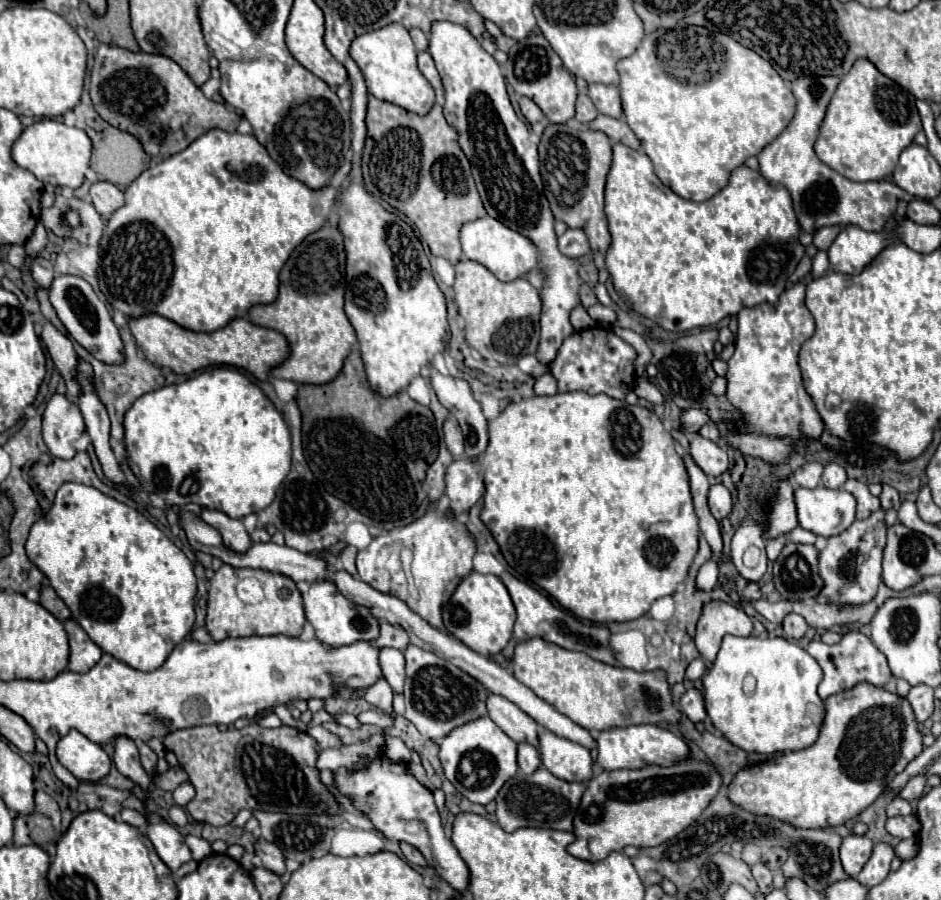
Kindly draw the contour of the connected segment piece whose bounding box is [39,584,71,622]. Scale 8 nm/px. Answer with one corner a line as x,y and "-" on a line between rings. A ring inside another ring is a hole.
45,584
45,586
43,586
39,604
41,604
45,610
49,610
49,612
51,612
57,620
61,620
61,622
65,622
65,620
69,620
69,618
71,618
69,608
65,606
65,602
61,602
61,598
55,594
55,590
53,590
49,584

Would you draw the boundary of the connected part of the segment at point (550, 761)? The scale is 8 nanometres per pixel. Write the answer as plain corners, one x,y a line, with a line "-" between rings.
541,728
539,742
541,762
557,778
567,782
587,782
593,776
593,758
587,748

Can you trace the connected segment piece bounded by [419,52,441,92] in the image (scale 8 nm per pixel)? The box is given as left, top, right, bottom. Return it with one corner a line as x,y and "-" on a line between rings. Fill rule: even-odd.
419,52
419,70
421,70
421,74
429,80
429,84
431,84
437,92
441,92
441,78
439,78
439,74
437,74
435,62
433,62
433,58
431,58
429,52

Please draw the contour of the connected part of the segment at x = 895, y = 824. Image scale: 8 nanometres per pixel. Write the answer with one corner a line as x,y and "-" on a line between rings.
913,814
895,816
895,818
887,820
887,832
897,838
913,838
919,834
919,830
921,830
921,822

